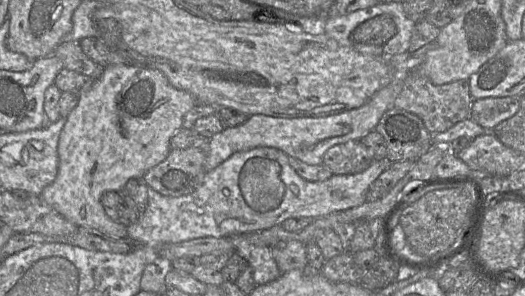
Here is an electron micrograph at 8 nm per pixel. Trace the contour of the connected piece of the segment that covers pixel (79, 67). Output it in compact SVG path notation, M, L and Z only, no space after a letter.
M65 40L60 43L54 52L63 63L63 67L83 75L98 79L101 77L105 67L91 60L76 41Z

